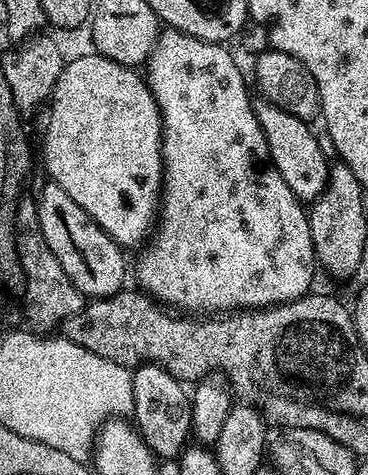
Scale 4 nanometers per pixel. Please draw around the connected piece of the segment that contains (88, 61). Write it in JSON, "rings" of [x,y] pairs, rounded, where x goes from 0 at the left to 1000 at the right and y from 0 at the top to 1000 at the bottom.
{"rings":[[[264,112],[242,114],[223,116],[215,124],[196,126],[193,133],[188,126],[171,139],[163,162],[152,171],[147,194],[139,196],[130,211],[136,236],[125,242],[125,269],[114,276],[114,335],[125,341],[128,364],[136,366],[128,368],[133,383],[163,389],[163,398],[174,398],[174,406],[185,406],[185,415],[196,415],[196,423],[207,423],[207,432],[217,432],[217,440],[228,440],[228,448],[239,448],[239,457],[250,457],[250,465],[261,465],[261,474],[280,478],[293,491],[293,499],[313,503],[323,520],[351,524],[351,520],[367,518],[364,522],[372,522],[410,493],[413,472],[421,467],[424,446],[435,434],[440,408],[440,240],[394,164],[367,143],[340,141]]]}

